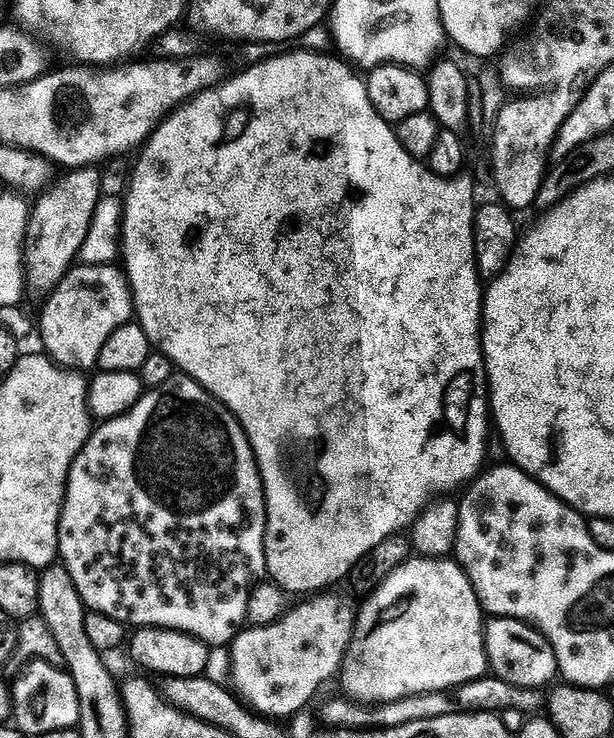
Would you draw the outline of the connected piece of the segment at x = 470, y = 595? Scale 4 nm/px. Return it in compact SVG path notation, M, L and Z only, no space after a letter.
M410 558L361 604L364 605L359 605L352 627L352 640L344 654L346 665L338 676L344 687L343 695L349 701L361 706L394 703L408 696L430 692L447 693L489 675L484 631L481 621L476 621L482 616L480 600L474 594L468 576L455 559Z

